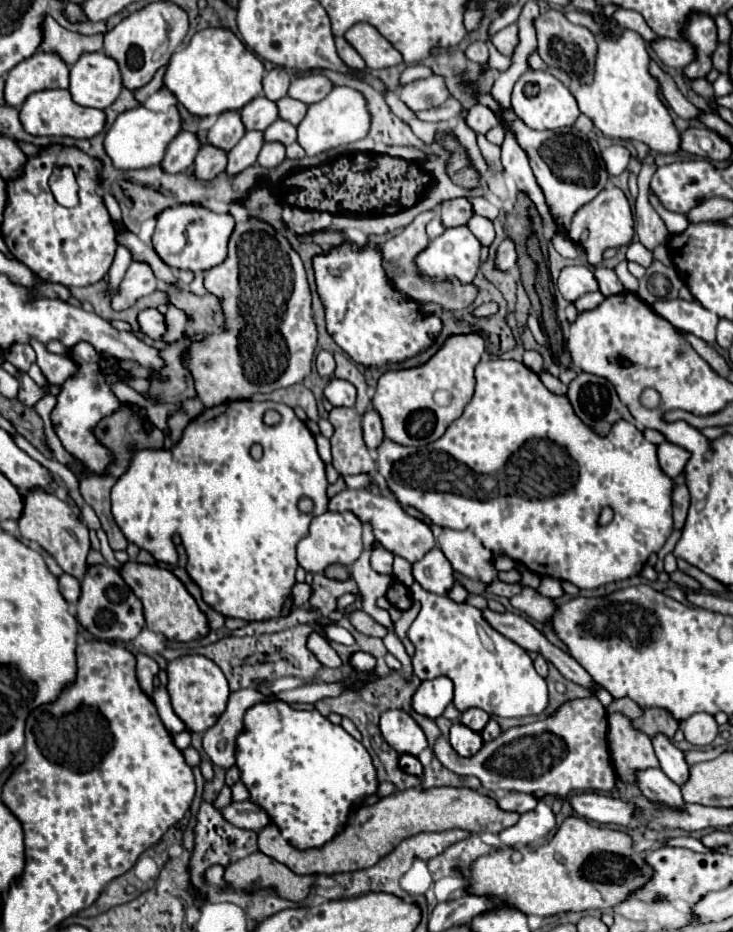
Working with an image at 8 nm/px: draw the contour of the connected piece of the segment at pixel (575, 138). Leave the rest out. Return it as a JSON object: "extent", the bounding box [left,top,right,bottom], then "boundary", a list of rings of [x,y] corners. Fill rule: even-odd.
{"extent":[503,111,609,227],"boundary":[[[507,111],[503,115],[509,121],[509,127],[515,131],[515,137],[523,151],[529,157],[533,175],[543,189],[545,203],[549,203],[549,213],[557,223],[565,223],[569,227],[573,215],[589,203],[609,181],[609,173],[605,171],[605,161],[601,159],[601,151],[597,141],[585,133],[573,133],[571,127],[563,127],[557,131],[535,131],[527,127],[515,113]]]}

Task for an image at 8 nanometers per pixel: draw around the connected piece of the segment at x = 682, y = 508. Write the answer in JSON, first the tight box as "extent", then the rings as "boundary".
{"extent":[673,485,689,529],"boundary":[[[677,485],[675,491],[673,491],[673,521],[675,521],[675,529],[683,529],[687,511],[689,511],[689,489],[685,485]]]}

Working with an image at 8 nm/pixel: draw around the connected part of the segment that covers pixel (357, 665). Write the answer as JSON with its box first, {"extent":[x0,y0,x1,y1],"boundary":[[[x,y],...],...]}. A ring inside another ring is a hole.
{"extent":[349,651,375,673],"boundary":[[[357,651],[357,653],[353,653],[353,655],[349,657],[349,665],[351,665],[355,671],[361,671],[361,673],[373,671],[373,669],[375,669],[375,657],[371,657],[369,653]]]}

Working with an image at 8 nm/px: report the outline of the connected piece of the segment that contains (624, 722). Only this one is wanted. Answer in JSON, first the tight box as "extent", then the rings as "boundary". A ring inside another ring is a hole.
{"extent":[607,713,659,785],"boundary":[[[619,713],[609,715],[607,739],[611,759],[623,783],[637,785],[637,771],[659,767],[659,759],[653,751],[651,739],[645,733],[633,729],[631,721],[625,715]]]}

